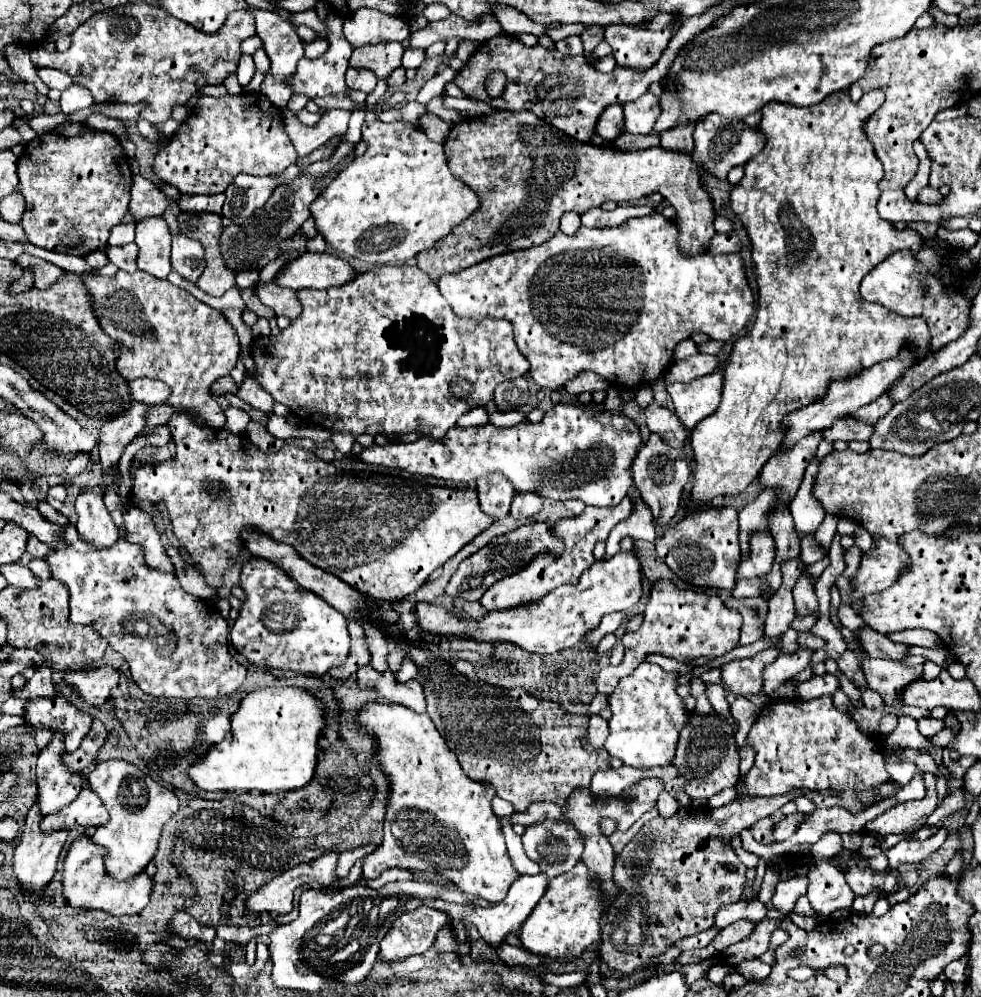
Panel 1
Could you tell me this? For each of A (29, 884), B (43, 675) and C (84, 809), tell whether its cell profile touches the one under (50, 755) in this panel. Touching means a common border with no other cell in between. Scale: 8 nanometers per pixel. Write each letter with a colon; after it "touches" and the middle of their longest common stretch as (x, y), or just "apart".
A: touches (38, 810)
B: apart
C: touches (64, 807)

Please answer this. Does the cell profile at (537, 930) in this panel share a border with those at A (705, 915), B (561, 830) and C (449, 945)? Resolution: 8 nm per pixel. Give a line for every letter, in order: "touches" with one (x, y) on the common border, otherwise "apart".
A: touches (601, 930)
B: touches (565, 872)
C: apart

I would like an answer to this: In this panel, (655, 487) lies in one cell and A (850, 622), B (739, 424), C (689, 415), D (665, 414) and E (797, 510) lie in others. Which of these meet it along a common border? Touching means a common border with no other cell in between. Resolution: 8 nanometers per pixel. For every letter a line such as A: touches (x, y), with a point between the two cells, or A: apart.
A: apart
B: touches (686, 487)
C: apart
D: touches (665, 440)
E: apart

